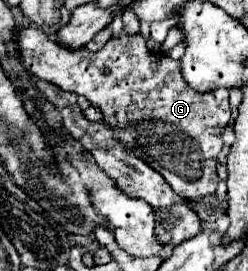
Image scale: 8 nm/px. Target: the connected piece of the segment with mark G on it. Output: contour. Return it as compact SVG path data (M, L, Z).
M22 28L16 34L16 46L20 64L32 76L48 80L60 86L62 90L82 94L94 106L98 106L104 114L104 122L114 126L114 134L122 138L136 156L140 156L154 170L158 170L178 196L190 202L198 202L216 192L216 160L222 150L222 130L226 128L232 114L226 88L218 88L208 94L192 90L180 74L180 60L174 60L166 54L150 52L146 40L140 34L128 36L126 32L122 32L120 36L112 36L100 52L90 52L88 48L68 50L64 46L58 46L50 36L46 36L38 28Z

